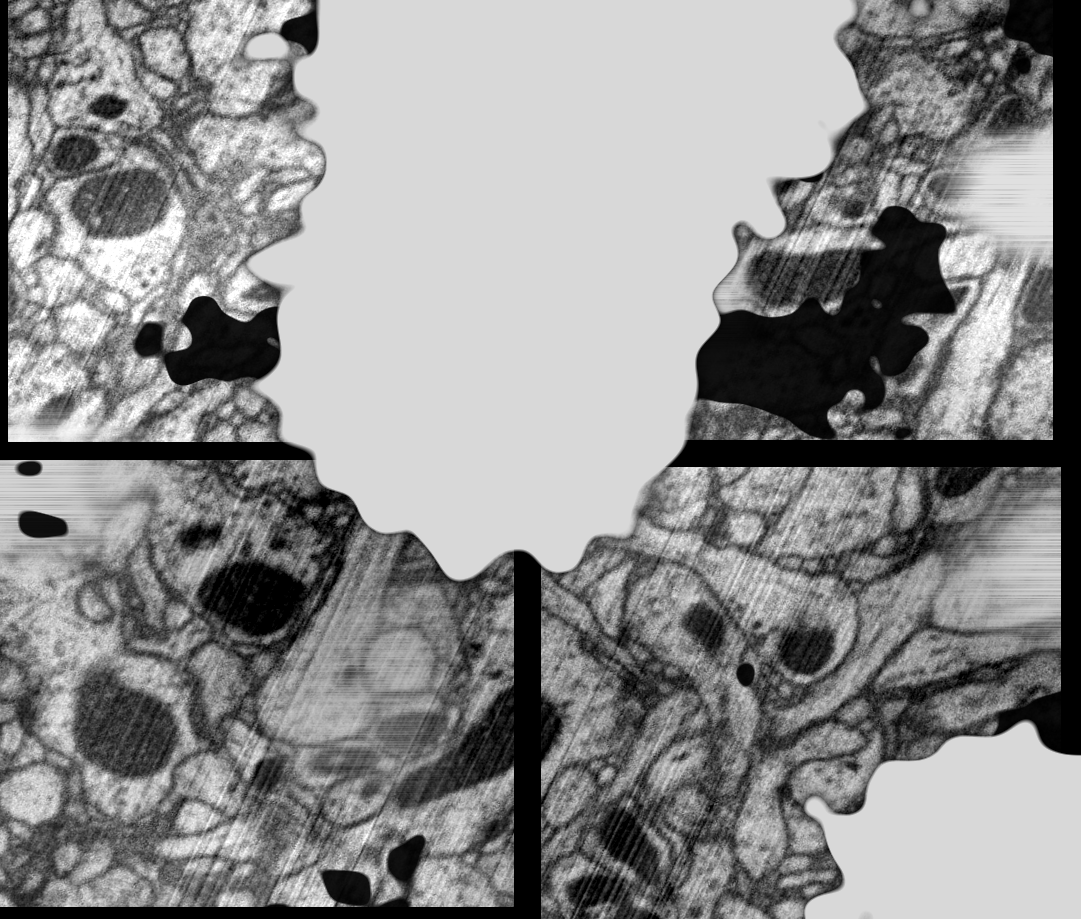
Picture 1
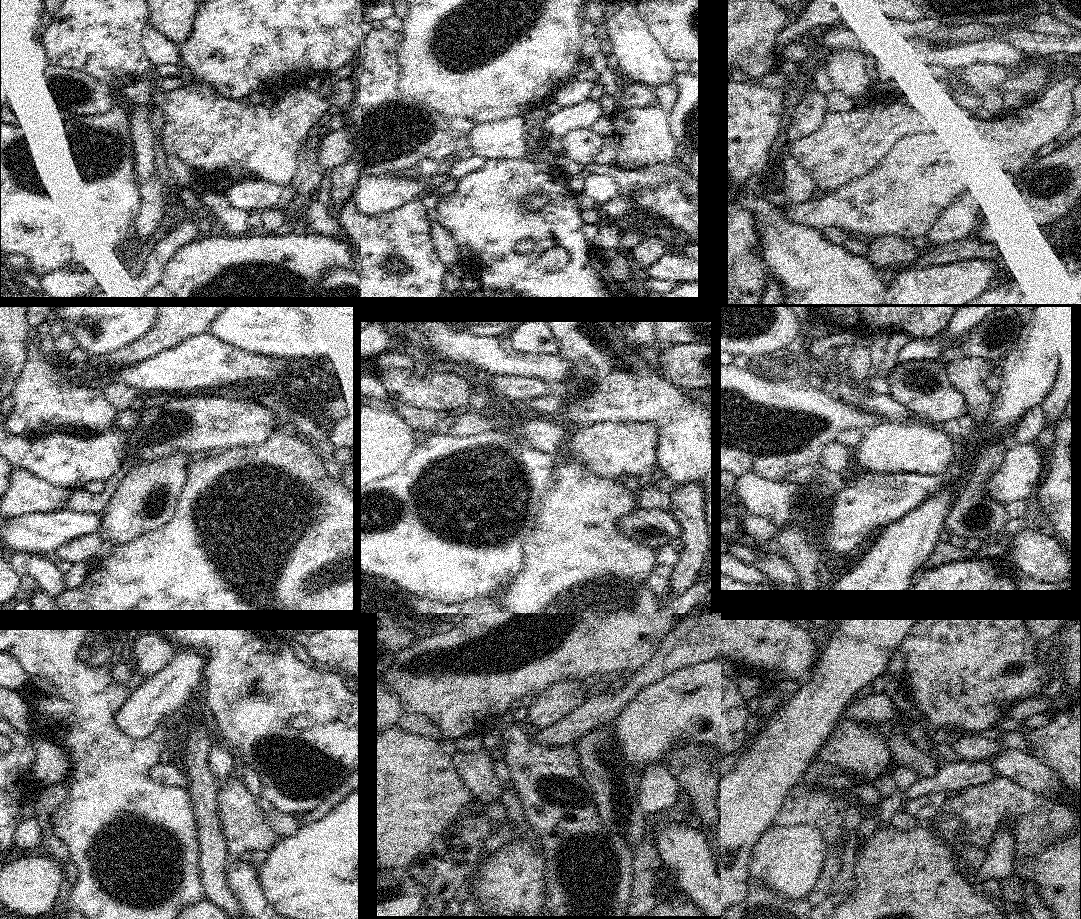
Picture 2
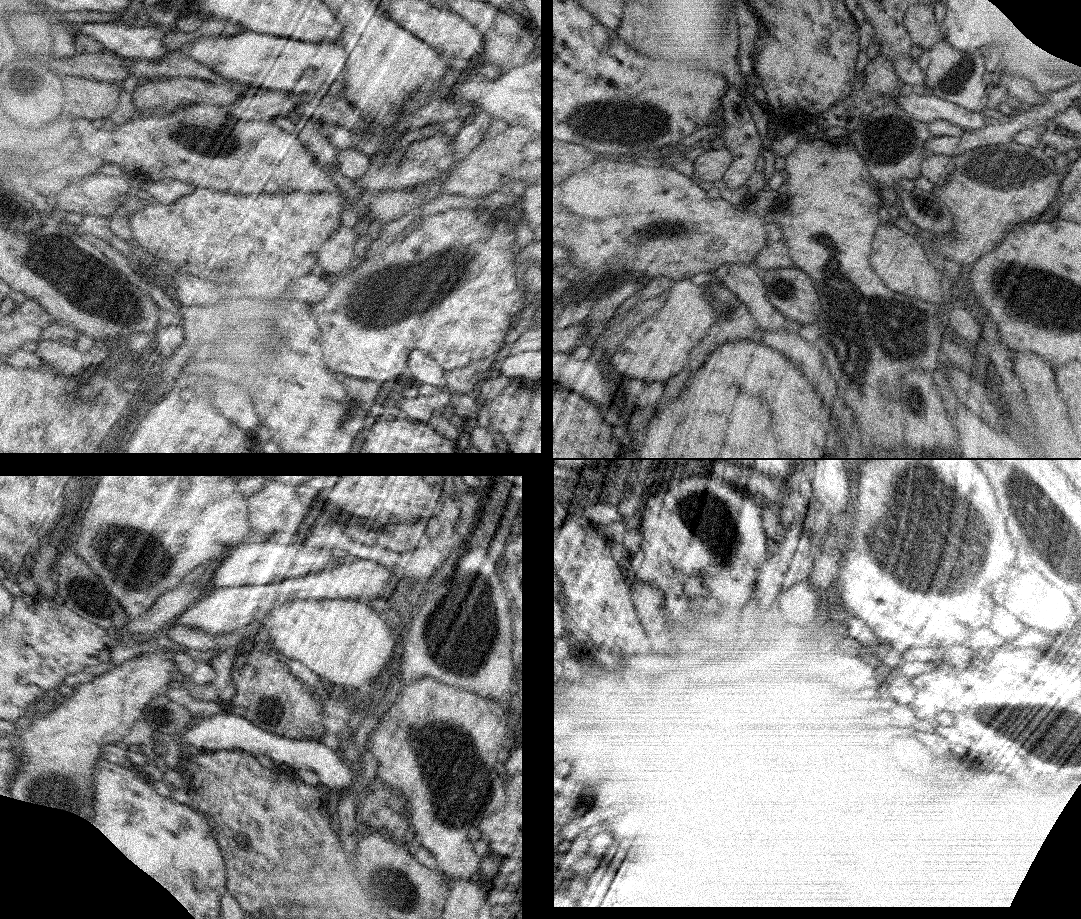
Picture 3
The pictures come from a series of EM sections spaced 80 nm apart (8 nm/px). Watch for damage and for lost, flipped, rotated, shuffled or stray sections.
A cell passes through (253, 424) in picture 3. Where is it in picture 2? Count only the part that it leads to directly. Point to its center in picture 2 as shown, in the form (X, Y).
(61, 286)

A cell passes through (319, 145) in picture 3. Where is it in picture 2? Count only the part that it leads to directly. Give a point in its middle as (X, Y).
(889, 252)

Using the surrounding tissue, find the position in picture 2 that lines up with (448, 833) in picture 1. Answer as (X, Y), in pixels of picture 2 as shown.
(434, 719)

